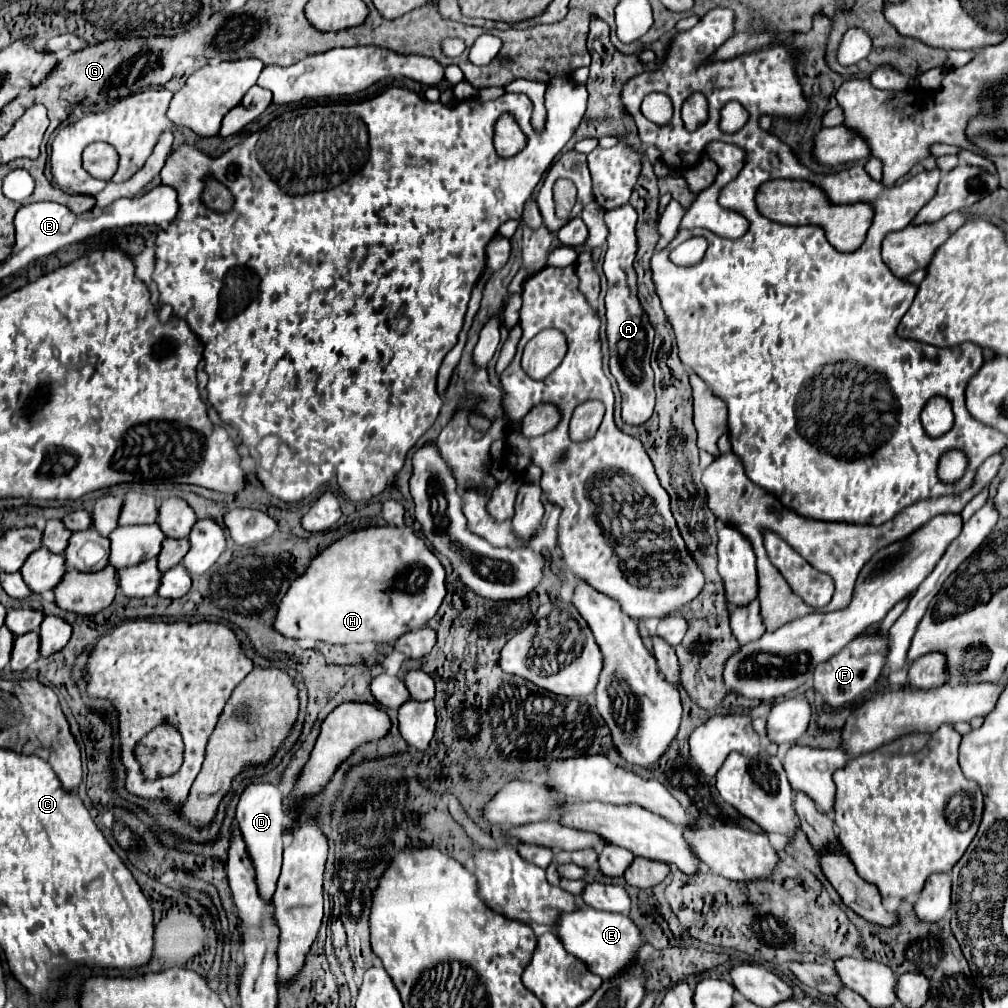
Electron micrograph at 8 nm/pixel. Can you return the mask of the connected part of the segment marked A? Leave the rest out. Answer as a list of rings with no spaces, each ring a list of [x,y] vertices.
[[[624,205],[604,215],[608,229],[608,251],[604,255],[604,275],[608,279],[606,293],[606,335],[610,343],[610,373],[614,375],[622,393],[622,419],[630,425],[642,425],[654,411],[654,373],[650,369],[650,353],[654,343],[654,329],[638,299],[638,281],[634,271],[634,259],[638,251],[636,239],[638,215],[634,207]]]

